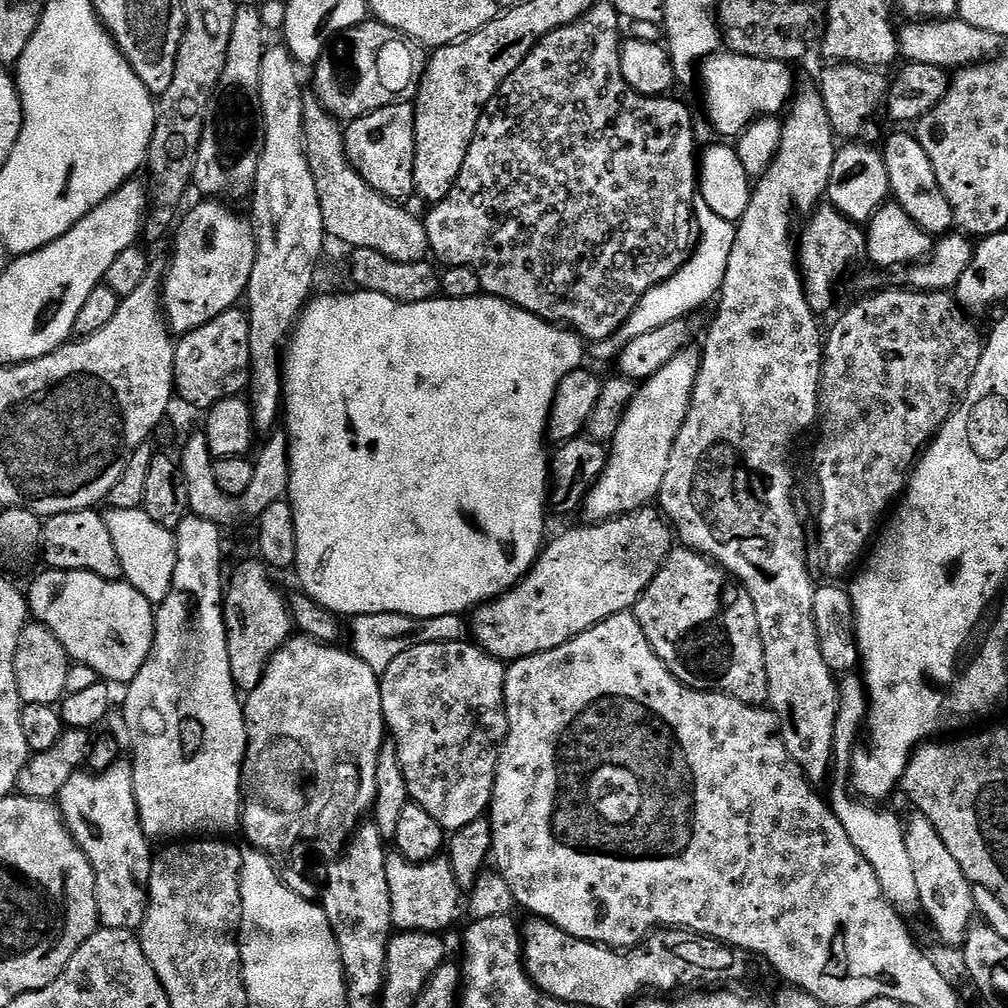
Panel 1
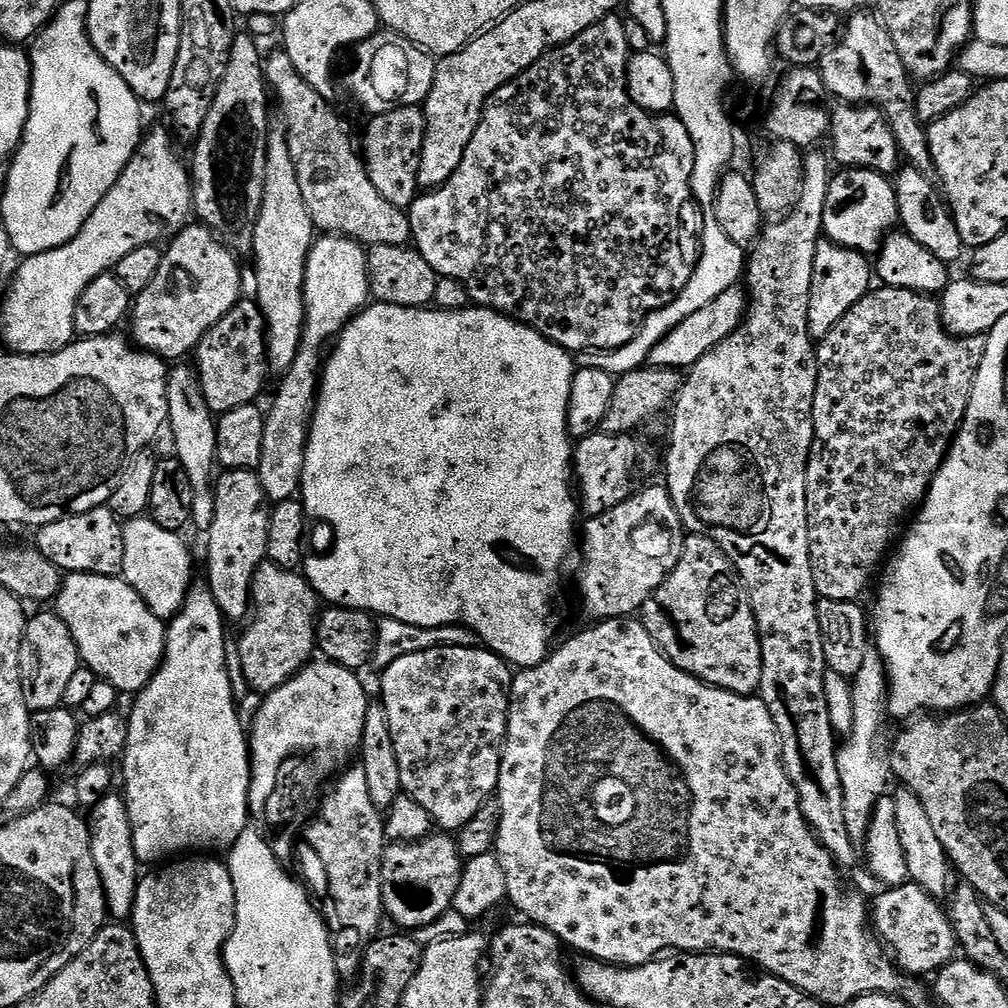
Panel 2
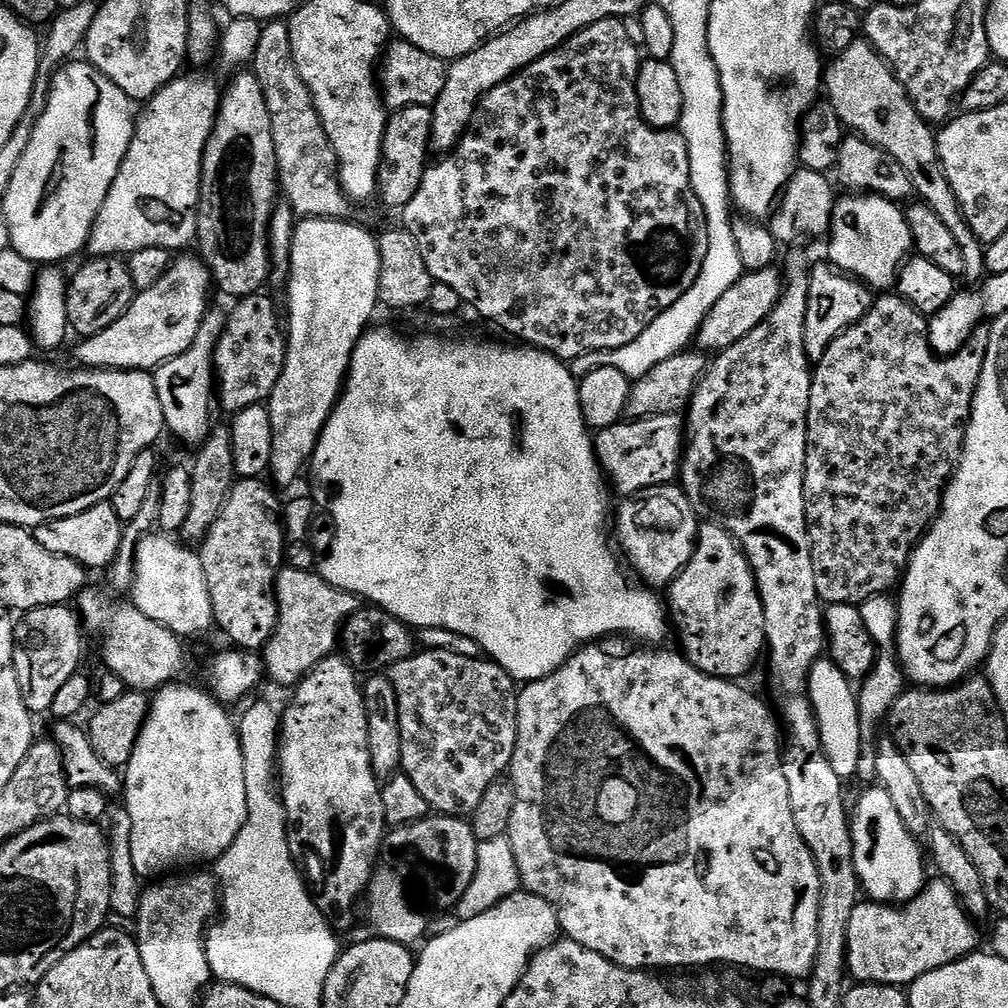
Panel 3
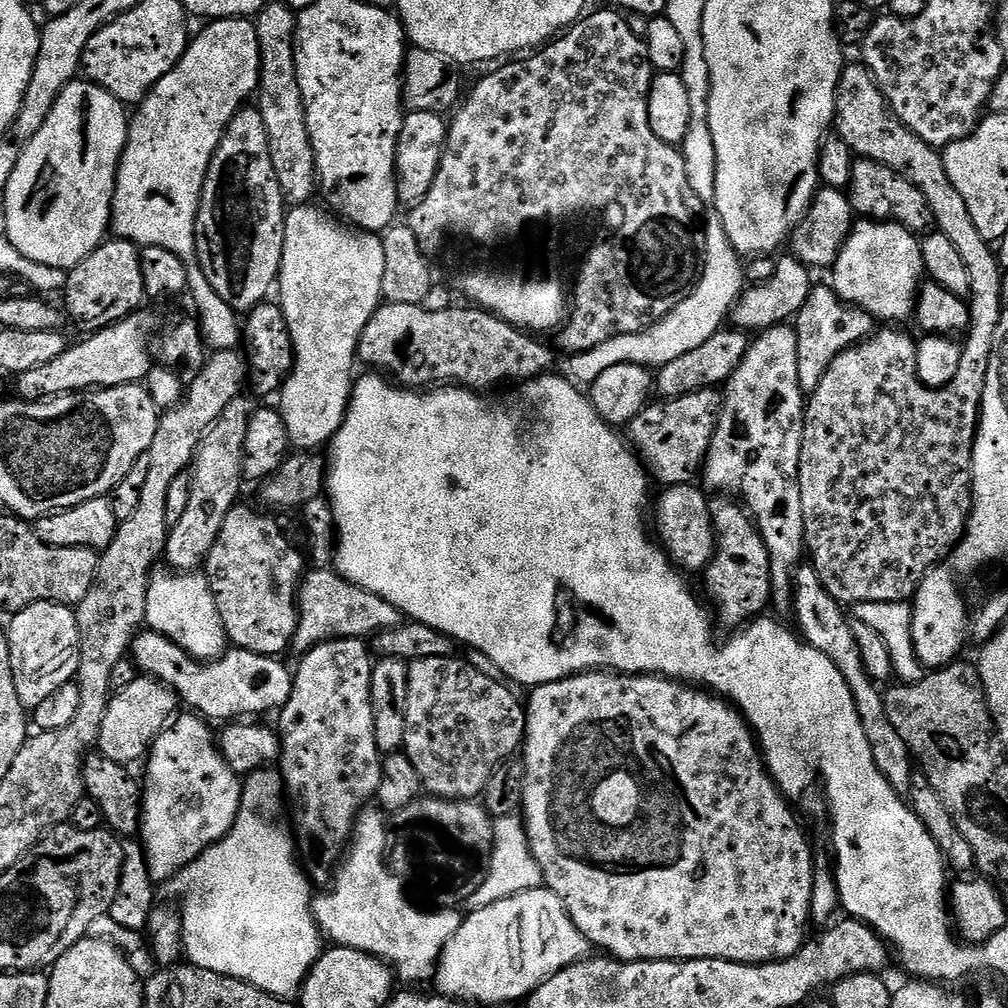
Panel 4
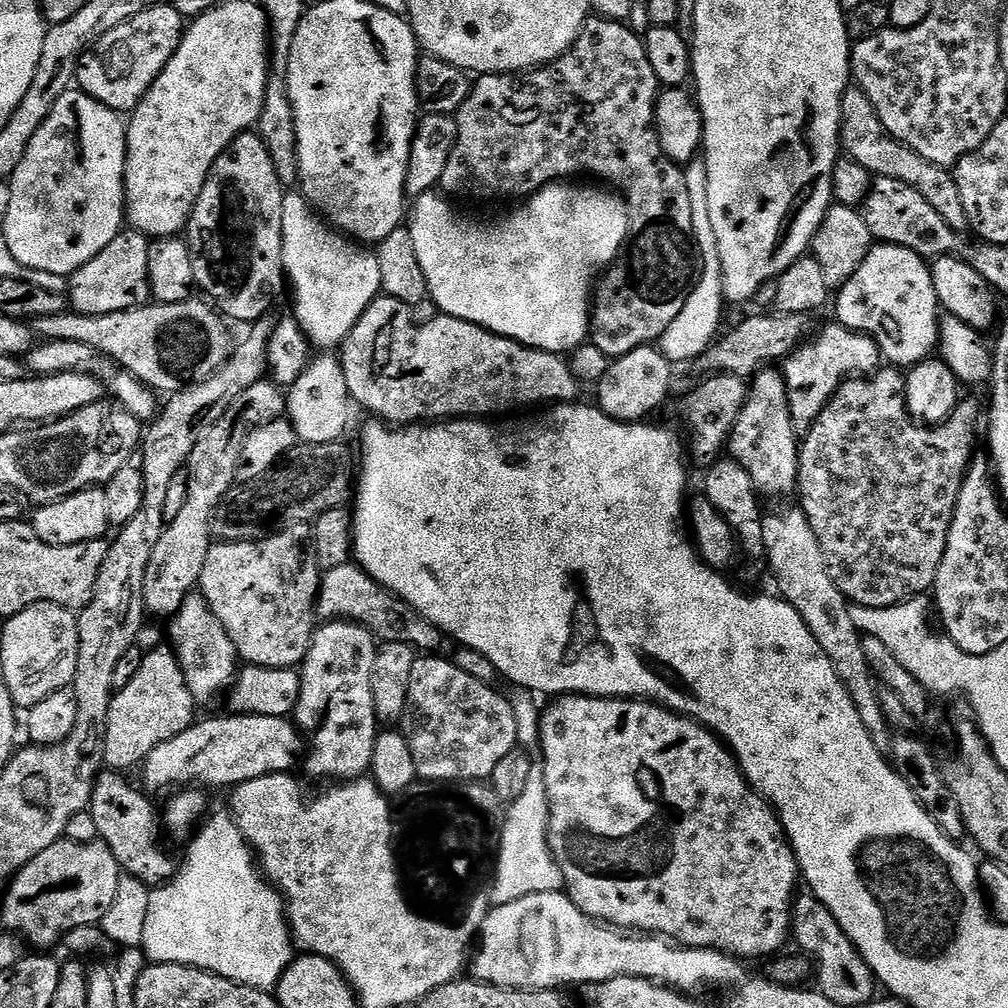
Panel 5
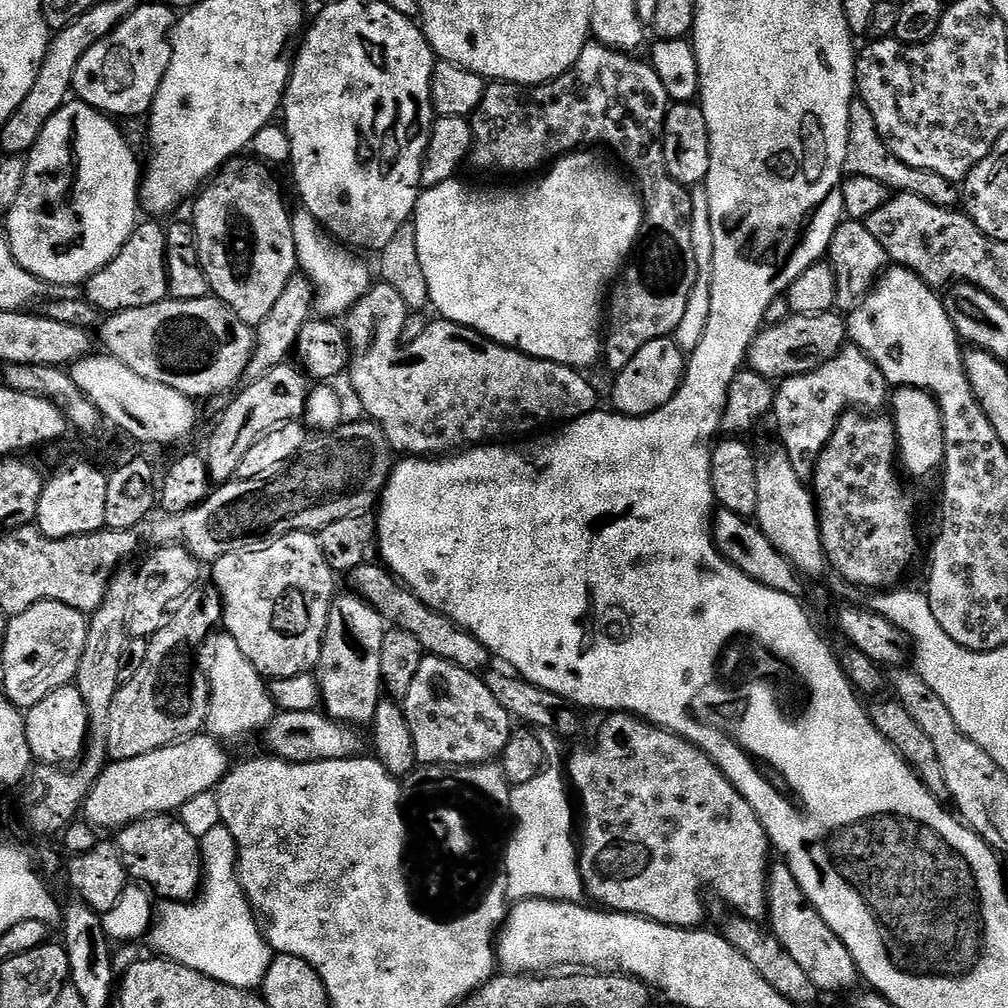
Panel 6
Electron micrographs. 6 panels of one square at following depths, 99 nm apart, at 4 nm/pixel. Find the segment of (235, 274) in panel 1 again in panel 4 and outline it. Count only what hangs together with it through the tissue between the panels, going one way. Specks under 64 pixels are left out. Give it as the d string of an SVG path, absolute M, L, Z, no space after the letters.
M148 310L133 312L124 320L111 324L100 332L91 333L81 344L73 343L54 362L46 362L46 366L37 366L35 370L26 370L26 374L15 377L14 383L21 400L47 400L50 396L61 396L67 392L87 392L93 388L113 388L123 384L138 384L148 379L148 373L153 371L154 356L148 353L148 339L157 331L156 320Z

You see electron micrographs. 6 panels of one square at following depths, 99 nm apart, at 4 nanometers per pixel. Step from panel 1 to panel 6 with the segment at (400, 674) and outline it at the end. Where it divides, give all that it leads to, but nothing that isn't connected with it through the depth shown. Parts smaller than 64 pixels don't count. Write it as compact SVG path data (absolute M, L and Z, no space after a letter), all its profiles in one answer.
M425 655L402 707L420 766L442 764L464 768L467 764L487 764L501 755L514 731L513 718L490 694L477 673L462 670L462 666L454 666L437 656Z

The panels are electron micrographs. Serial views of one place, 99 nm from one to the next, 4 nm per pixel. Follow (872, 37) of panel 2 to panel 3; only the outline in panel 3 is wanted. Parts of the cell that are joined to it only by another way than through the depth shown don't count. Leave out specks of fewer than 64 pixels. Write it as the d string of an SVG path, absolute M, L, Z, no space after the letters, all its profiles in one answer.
M857 42L831 63L827 65L822 81L827 103L834 106L849 133L861 136L866 142L890 154L890 158L894 158L894 162L910 174L913 193L928 204L934 214L938 214L939 220L954 237L962 254L963 279L972 283L969 285L979 285L988 272L986 245L974 234L974 230L970 230L962 214L962 206L942 170L933 125L924 120L918 110L914 110L902 82L898 82L891 66L874 51L871 44Z

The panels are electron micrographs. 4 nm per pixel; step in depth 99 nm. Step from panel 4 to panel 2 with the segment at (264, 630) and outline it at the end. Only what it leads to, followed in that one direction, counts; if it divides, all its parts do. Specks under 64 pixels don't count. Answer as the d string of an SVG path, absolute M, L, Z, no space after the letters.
M224 470L214 480L214 518L206 530L208 536L208 580L206 586L212 592L218 610L225 621L249 619L252 602L252 576L260 564L265 563L268 555L268 535L272 510L266 490L259 475L253 470Z

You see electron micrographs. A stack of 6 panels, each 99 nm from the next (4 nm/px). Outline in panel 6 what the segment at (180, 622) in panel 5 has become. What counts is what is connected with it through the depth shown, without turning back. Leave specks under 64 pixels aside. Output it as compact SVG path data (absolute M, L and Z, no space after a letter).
M220 630L204 639L199 655L208 656L208 665L202 668L208 678L208 713L204 728L207 735L221 742L240 740L251 732L263 733L274 715L274 705L265 677L238 650L238 642L227 632Z

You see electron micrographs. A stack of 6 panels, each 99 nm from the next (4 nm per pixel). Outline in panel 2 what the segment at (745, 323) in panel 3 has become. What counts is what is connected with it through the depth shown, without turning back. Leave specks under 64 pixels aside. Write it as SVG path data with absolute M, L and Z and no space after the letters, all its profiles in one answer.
M733 286L722 290L722 294L714 298L714 302L702 306L702 310L697 310L694 314L690 314L690 318L674 326L674 330L670 330L670 334L666 334L662 342L654 346L654 350L650 350L648 364L653 368L677 370L693 368L707 352L714 350L714 346L718 346L731 332L736 331L745 311L746 292L743 287Z

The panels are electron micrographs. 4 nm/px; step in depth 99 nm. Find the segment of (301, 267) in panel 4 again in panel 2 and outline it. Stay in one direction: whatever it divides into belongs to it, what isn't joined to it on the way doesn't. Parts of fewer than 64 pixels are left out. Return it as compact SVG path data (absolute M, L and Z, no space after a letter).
M321 235L313 243L306 262L304 333L300 349L294 358L294 366L283 373L281 380L284 381L281 382L272 405L267 405L264 417L262 462L258 475L269 501L285 499L284 463L287 460L292 463L292 480L299 482L302 478L308 426L312 422L312 411L316 408L316 393L320 387L320 373L326 349L369 300L368 253L365 245L348 236Z

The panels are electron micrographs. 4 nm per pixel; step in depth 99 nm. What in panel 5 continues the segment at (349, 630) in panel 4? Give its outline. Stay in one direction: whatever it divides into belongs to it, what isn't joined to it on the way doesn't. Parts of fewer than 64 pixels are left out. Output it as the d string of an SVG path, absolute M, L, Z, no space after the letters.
M355 562L334 566L334 570L323 573L320 594L316 598L316 615L324 622L363 624L372 631L377 641L386 644L411 644L424 654L439 653L440 643L446 640L445 633L436 625L430 623L422 614L418 614L418 610L414 610L399 596L395 596L390 589L383 588Z

